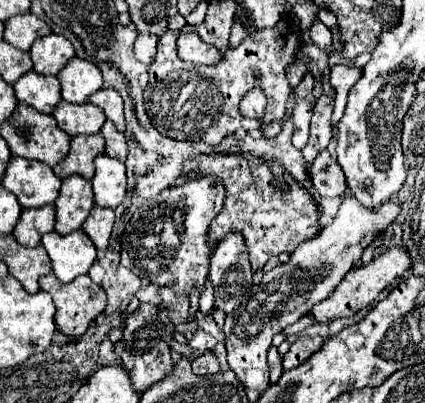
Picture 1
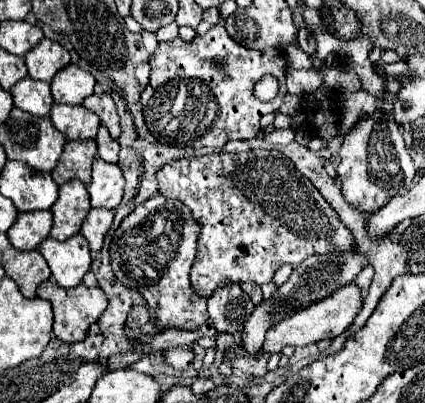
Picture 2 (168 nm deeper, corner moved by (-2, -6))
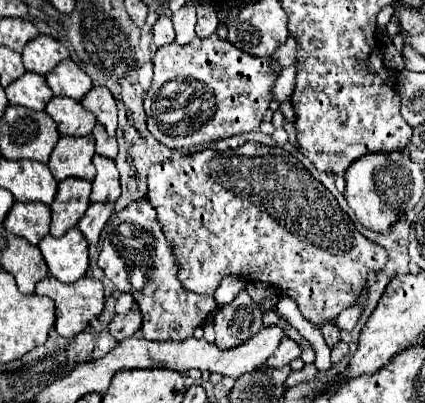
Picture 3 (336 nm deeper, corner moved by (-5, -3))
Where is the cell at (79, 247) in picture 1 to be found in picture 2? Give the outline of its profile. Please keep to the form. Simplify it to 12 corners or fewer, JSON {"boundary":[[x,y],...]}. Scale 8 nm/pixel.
{"boundary":[[81,233],[41,243],[57,285],[79,285],[91,267]]}

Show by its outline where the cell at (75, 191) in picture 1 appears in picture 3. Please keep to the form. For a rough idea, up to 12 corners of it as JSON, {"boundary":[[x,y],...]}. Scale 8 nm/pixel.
{"boundary":[[58,182],[50,234],[62,236],[86,212],[92,184]]}

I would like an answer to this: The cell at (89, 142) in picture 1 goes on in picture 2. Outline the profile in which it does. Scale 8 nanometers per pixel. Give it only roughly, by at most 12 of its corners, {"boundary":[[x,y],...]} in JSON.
{"boundary":[[95,139],[67,141],[51,177],[91,183]]}

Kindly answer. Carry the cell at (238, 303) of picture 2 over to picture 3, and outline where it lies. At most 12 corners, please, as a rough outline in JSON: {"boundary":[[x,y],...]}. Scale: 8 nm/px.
{"boundary":[[240,290],[214,318],[214,344],[244,344],[262,328],[258,304]]}

